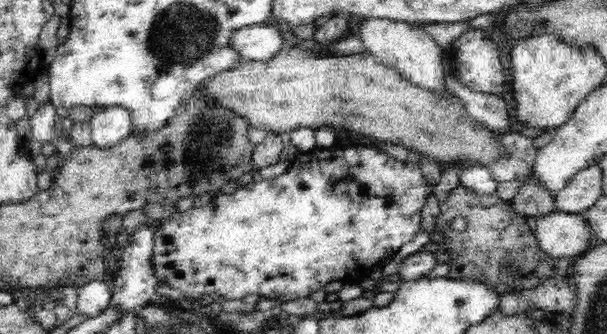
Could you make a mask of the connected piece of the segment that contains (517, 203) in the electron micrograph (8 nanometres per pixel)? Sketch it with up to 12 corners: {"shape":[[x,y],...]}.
{"shape":[[531,172],[511,199],[515,212],[538,219],[555,211],[555,197]]}

